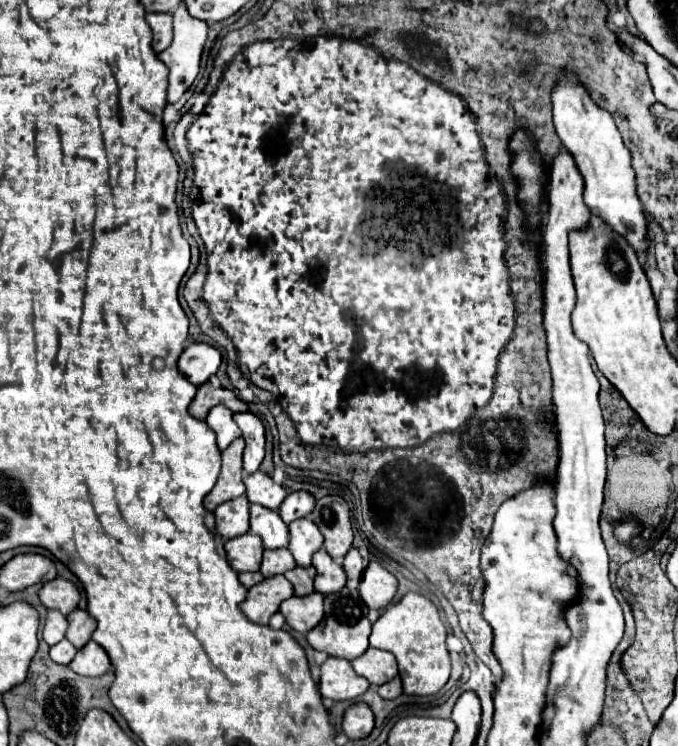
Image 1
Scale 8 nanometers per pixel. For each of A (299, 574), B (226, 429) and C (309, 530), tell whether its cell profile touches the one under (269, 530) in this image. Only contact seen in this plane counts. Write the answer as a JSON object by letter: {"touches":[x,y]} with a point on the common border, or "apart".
{"A":"apart","B":"apart","C":{"touches":[288,535]}}

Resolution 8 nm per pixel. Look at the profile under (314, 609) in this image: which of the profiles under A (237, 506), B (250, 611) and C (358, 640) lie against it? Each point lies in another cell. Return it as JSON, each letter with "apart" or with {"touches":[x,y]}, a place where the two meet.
{"A":"apart","B":{"touches":[283,601]},"C":{"touches":[321,619]}}

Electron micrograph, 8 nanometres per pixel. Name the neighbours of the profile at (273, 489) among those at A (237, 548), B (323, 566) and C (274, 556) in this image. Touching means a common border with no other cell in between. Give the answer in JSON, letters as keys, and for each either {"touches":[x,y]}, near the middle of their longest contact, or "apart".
{"A":"apart","B":"apart","C":"apart"}

